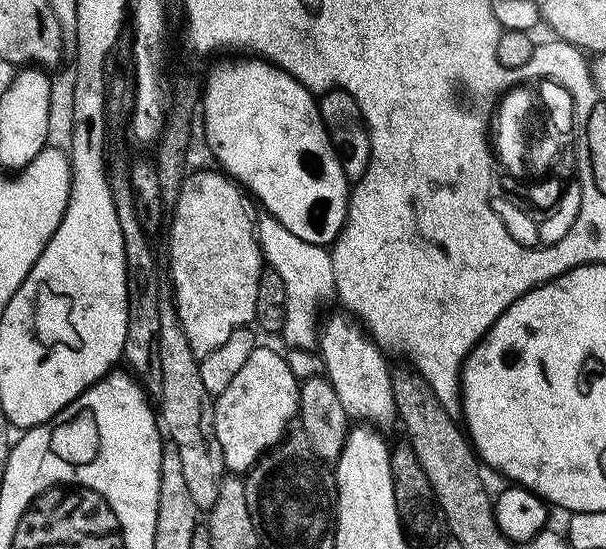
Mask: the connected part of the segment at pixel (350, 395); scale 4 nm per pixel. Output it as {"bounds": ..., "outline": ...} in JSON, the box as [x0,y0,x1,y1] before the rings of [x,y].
{"bounds":[317,316,400,431],"outline":[[[342,316],[333,318],[328,325],[326,322],[321,329],[317,349],[319,353],[323,352],[323,365],[327,368],[325,377],[336,389],[351,419],[387,431],[391,424],[400,420],[394,401],[392,370],[383,358],[386,357],[384,350],[371,340],[362,324],[356,323],[350,316]]]}

